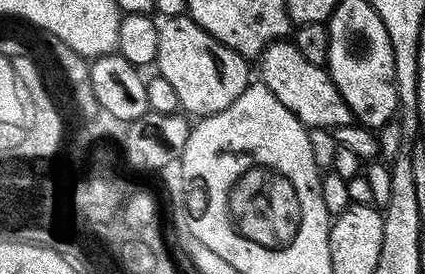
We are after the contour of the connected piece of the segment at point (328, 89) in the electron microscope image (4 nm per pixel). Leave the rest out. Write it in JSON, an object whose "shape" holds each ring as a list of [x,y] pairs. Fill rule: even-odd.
{"shape":[[[292,40],[276,41],[268,45],[260,55],[259,64],[260,84],[266,85],[271,95],[275,95],[275,99],[279,99],[279,103],[283,103],[283,107],[287,107],[291,115],[295,115],[295,119],[303,122],[306,129],[332,131],[344,125],[354,124],[351,107],[347,107],[343,95],[339,95],[339,87],[335,87],[335,83],[329,78],[328,68],[325,65],[307,63],[307,59],[299,55],[299,47],[294,45]]]}

